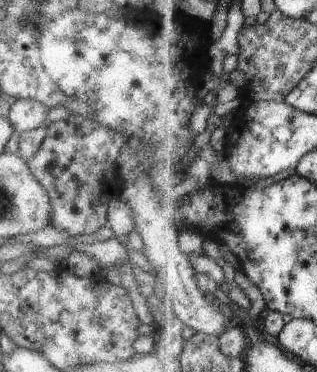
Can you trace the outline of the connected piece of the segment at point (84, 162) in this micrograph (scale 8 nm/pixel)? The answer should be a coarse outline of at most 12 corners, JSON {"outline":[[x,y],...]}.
{"outline":[[72,113],[50,122],[27,163],[51,225],[107,224],[125,180],[121,131]]}

